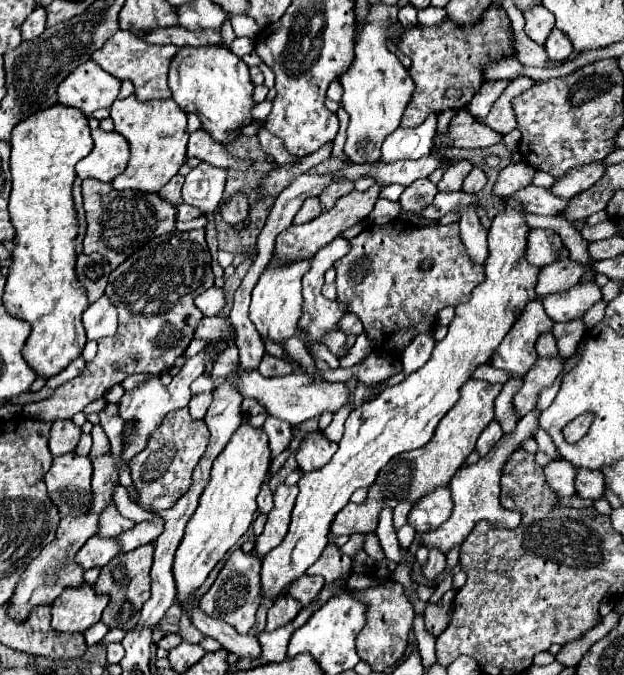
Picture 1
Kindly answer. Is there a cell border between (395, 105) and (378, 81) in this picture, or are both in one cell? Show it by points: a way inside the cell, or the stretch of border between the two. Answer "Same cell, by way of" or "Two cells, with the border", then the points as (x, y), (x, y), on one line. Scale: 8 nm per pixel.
Same cell, by way of (384, 93)

